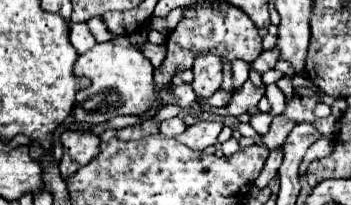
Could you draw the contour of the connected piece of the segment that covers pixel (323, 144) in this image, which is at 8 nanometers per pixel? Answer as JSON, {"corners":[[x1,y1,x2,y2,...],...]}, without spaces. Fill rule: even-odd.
{"corners":[[321,137,314,142,307,150,300,166,299,174,305,174,310,163,316,159,327,157,334,149,334,142]]}

